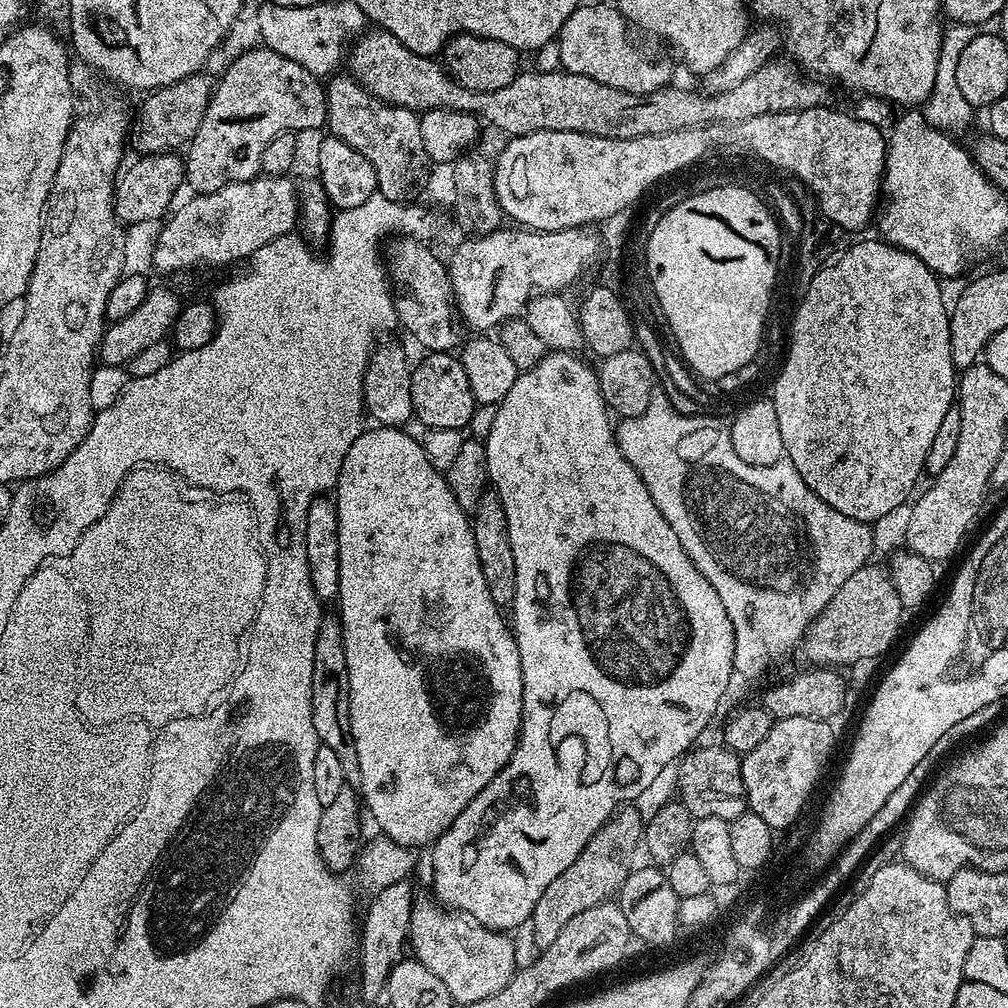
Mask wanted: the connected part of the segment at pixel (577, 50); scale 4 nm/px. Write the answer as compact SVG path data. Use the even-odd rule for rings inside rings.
M581 3L574 14L566 18L560 35L554 41L560 55L560 68L570 74L594 78L594 82L602 82L602 86L617 88L635 96L645 96L657 92L659 88L669 87L673 83L673 61L652 61L650 57L643 56L639 46L628 37L628 32L629 25L611 3Z

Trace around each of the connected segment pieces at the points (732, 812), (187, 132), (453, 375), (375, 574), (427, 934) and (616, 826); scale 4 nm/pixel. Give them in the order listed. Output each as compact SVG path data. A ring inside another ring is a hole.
M721 745L696 746L681 757L678 770L678 796L681 804L686 806L693 819L722 818L726 821L738 818L747 811L744 796L744 783L741 780L741 757Z
M203 71L196 72L193 76L182 78L165 88L155 89L143 97L144 105L140 108L140 121L137 124L135 121L134 131L130 136L131 143L133 140L141 148L139 150L141 153L151 154L154 152L180 150L194 138L194 134L202 122L202 114L206 114L206 106L210 102L214 87L213 77L210 78L204 75L205 73Z
M428 352L425 357L421 364L417 363L412 369L410 394L415 419L420 419L424 428L467 429L472 415L478 411L478 405L459 355L452 352Z
M369 427L361 432L360 437L352 443L340 467L334 489L336 513L338 514L338 542L340 543L338 546L338 562L340 563L340 594L338 597L340 612L338 611L338 619L340 628L344 631L346 670L350 674L350 730L354 738L354 750L358 750L358 774L360 775L358 792L362 797L363 807L366 809L367 815L369 812L376 819L376 824L380 827L377 829L383 835L389 836L391 840L398 842L402 846L420 850L424 840L435 842L452 825L454 818L458 818L458 814L462 814L462 810L466 810L468 803L510 762L510 758L516 749L516 737L520 734L520 719L522 718L522 662L518 658L518 646L509 621L506 619L505 613L504 616L500 613L503 612L501 605L496 604L494 598L490 598L490 590L486 590L486 578L482 578L482 566L478 562L478 546L474 546L474 534L472 533L472 522L469 513L462 506L458 506L458 502L448 485L445 473L438 471L430 462L430 458L426 458L426 450L420 444L419 439L415 435L412 437L410 433L404 431L408 430L403 427Z
M417 895L410 914L407 943L411 955L450 990L450 998L460 1006L498 994L518 971L516 944L511 935L482 926L473 916L441 906L435 899Z
M636 806L617 808L611 818L593 834L590 842L586 842L582 854L574 858L574 864L566 866L566 870L562 870L562 874L558 874L558 878L554 878L550 886L546 886L542 898L538 898L534 906L530 921L537 949L543 950L546 946L550 946L550 942L554 942L558 934L562 934L570 918L582 914L582 910L590 910L590 906L603 904L617 895L623 880L629 874L628 863L631 862L636 848L638 852L641 847L645 823L645 817L643 815L640 817Z

